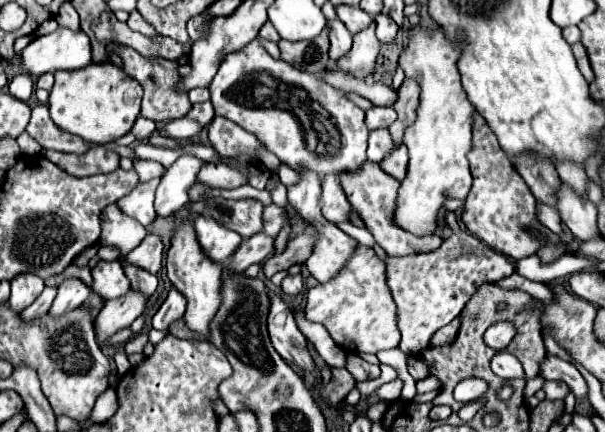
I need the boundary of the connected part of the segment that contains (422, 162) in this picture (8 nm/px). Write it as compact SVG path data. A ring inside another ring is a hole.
M442 29L414 31L408 47L400 55L400 67L406 77L414 77L422 89L418 117L404 131L408 147L408 171L398 189L398 203L392 215L396 227L418 237L432 235L438 229L438 211L446 199L464 199L472 185L466 153L472 149L472 113L474 107L466 101L460 85L456 61L460 49L444 41Z

